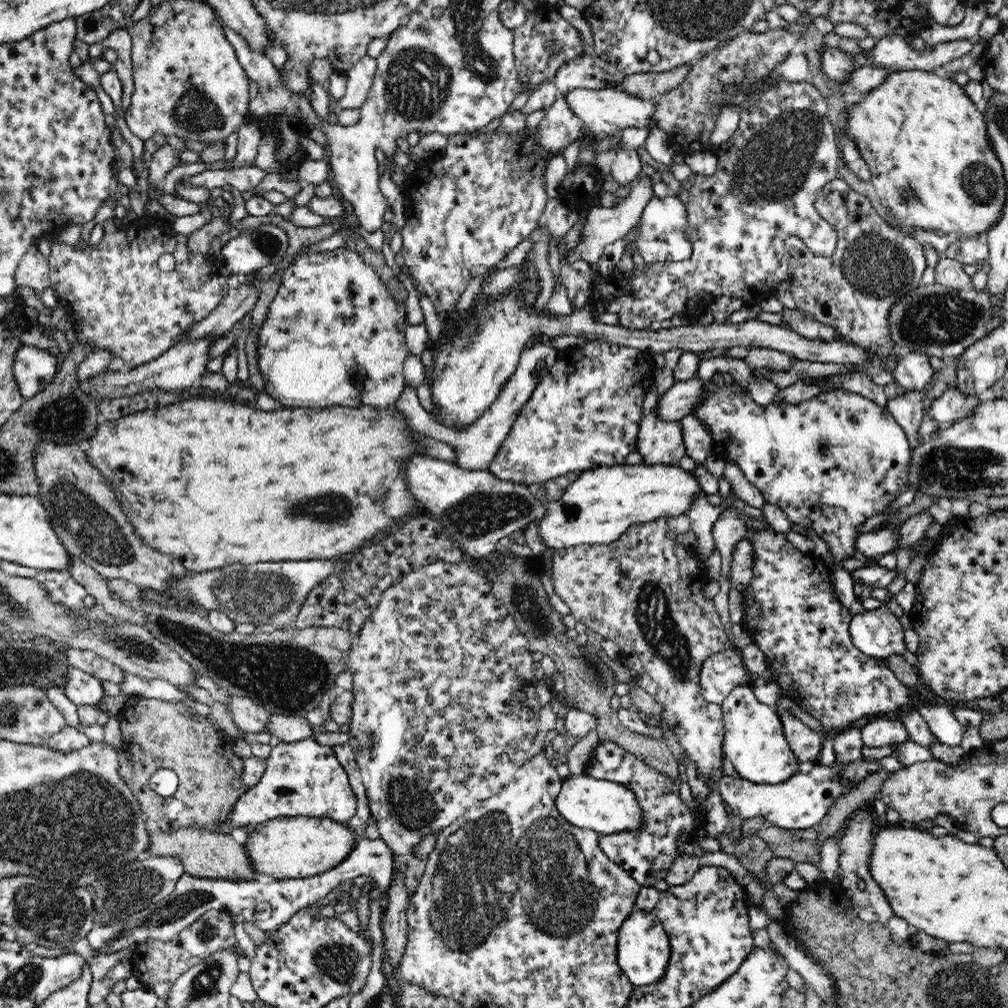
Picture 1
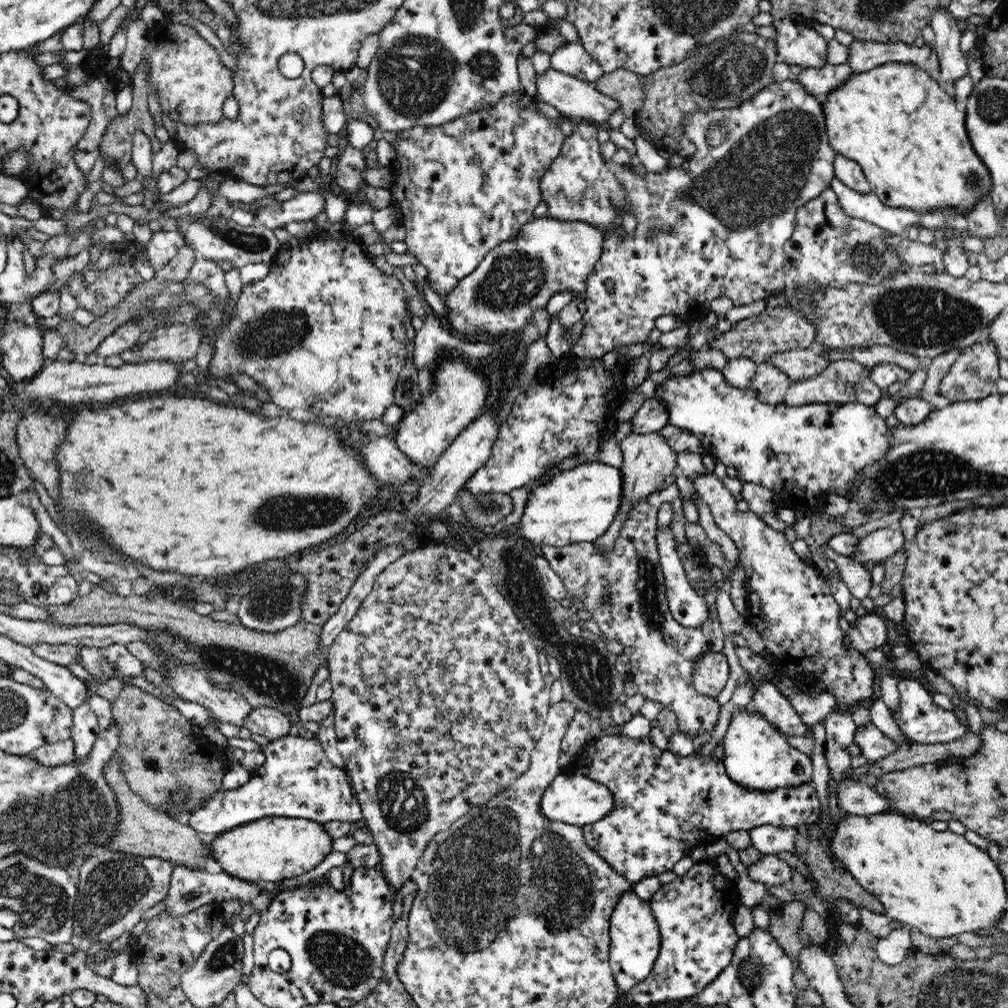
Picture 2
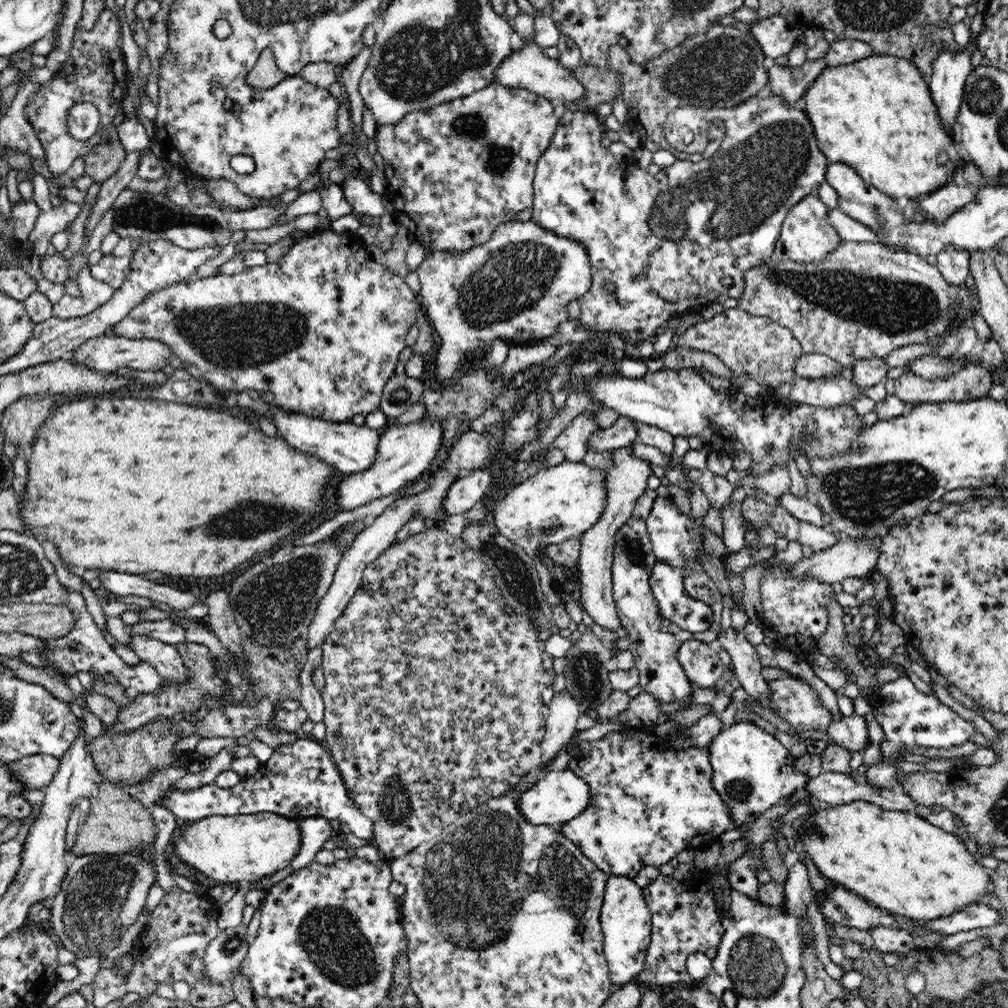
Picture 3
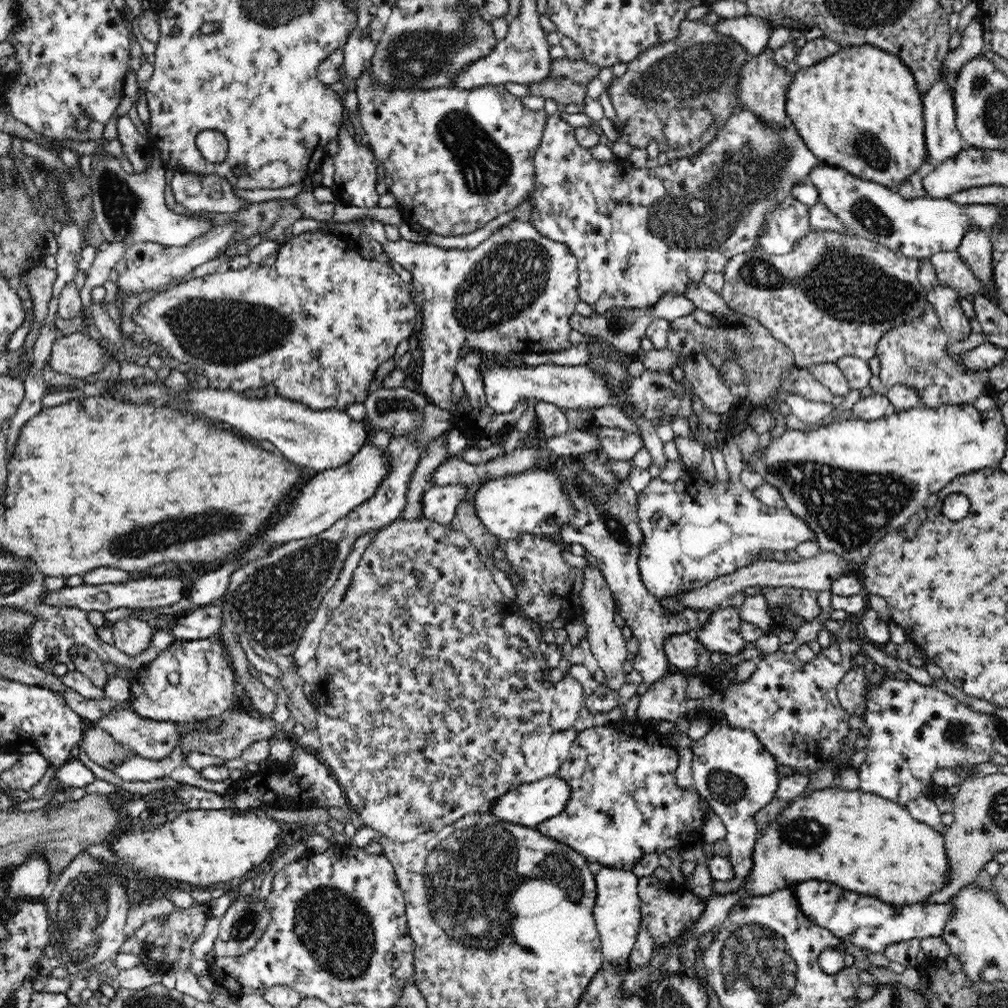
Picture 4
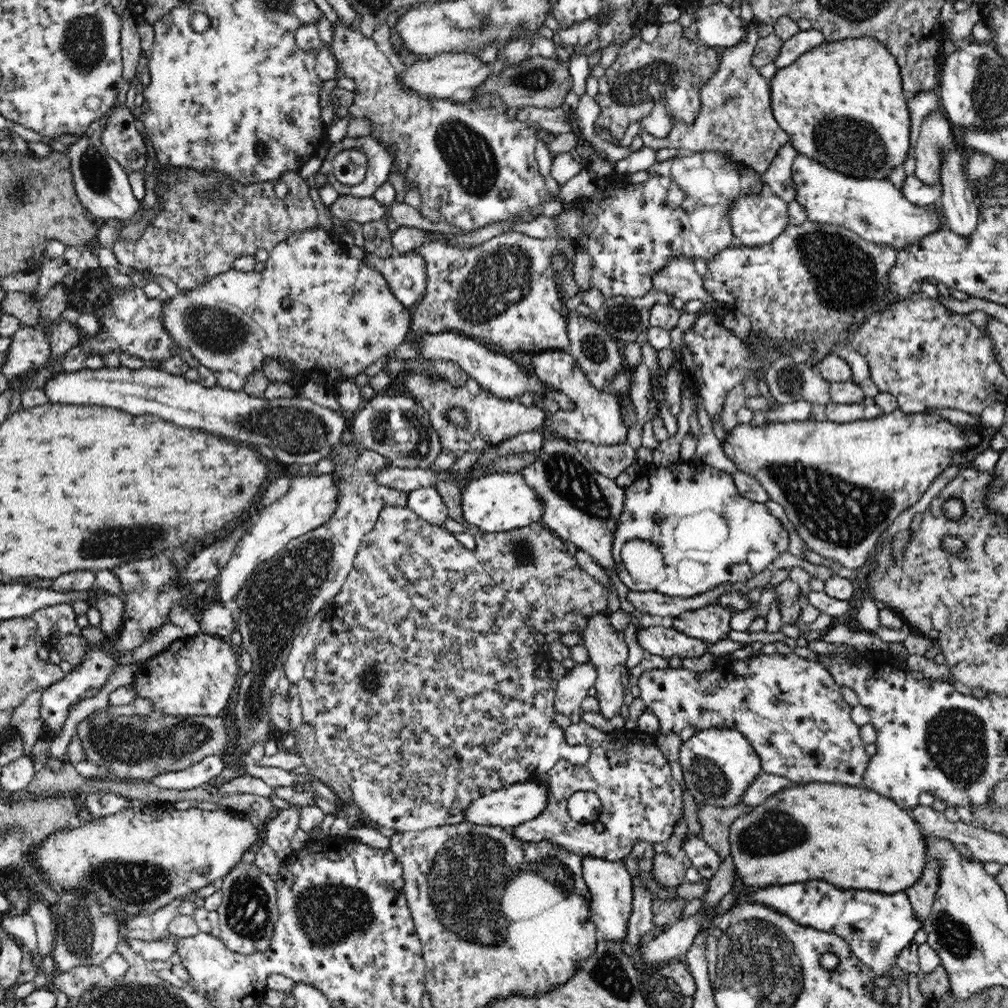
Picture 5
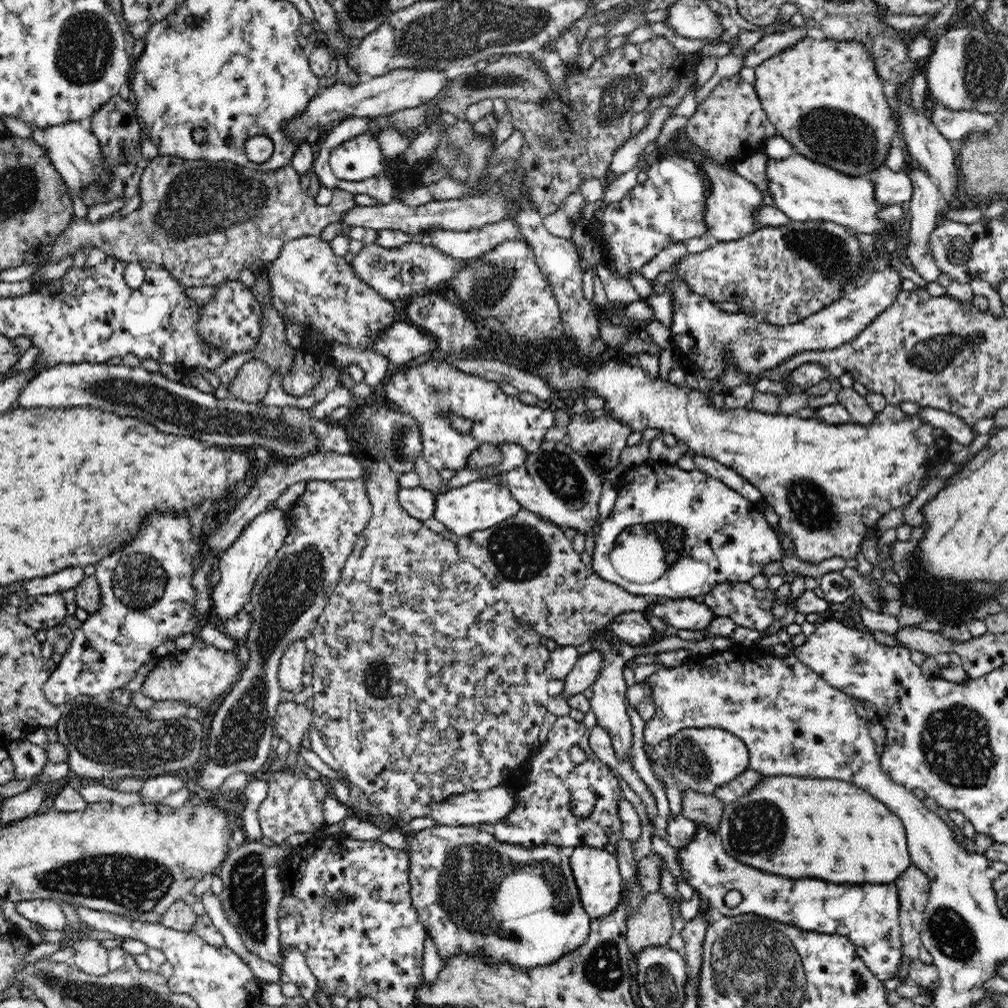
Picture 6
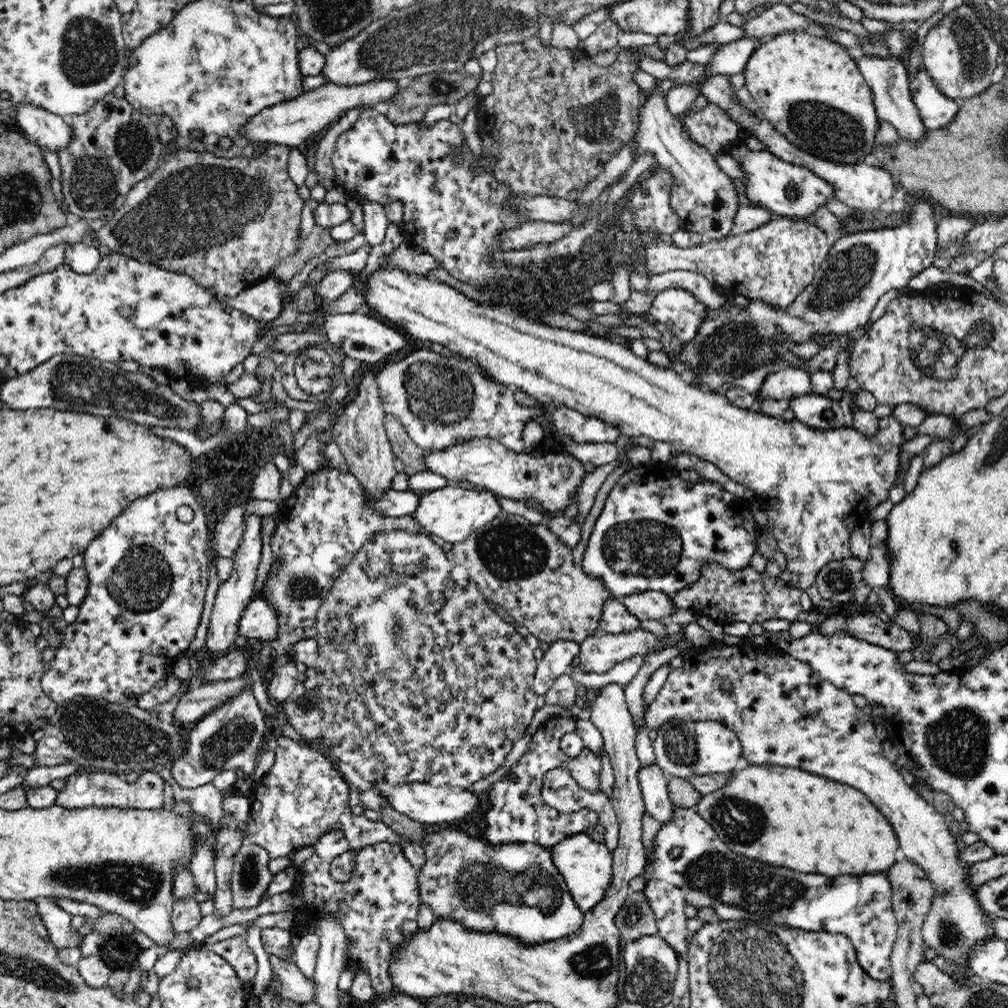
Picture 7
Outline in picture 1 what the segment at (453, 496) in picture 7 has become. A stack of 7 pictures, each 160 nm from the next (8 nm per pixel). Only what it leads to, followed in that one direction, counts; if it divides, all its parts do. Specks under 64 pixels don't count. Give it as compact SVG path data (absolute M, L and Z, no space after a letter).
M639 464L596 467L580 473L567 486L558 500L547 501L546 514L539 520L538 530L541 540L554 549L570 548L582 544L613 543L628 527L636 523L647 523L660 517L672 518L690 510L693 498L702 491L698 487L695 474L684 471L676 464Z

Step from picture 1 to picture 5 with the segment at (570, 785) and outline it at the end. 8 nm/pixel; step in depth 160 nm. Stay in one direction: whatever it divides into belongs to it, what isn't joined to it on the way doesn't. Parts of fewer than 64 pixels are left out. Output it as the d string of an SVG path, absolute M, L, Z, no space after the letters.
M539 778L513 784L511 787L477 798L464 810L465 822L483 826L502 826L510 829L536 819L546 809L548 785Z

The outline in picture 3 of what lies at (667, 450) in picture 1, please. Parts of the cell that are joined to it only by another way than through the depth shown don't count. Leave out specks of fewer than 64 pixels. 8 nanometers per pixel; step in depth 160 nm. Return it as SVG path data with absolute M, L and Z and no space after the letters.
M618 448L612 453L612 466L600 470L606 476L606 504L599 522L594 523L579 538L580 556L580 604L586 610L593 622L606 628L618 630L621 627L619 614L613 599L613 556L616 531L633 514L633 508L640 495L647 489L647 480L652 475L650 462L636 458L631 453L631 448Z

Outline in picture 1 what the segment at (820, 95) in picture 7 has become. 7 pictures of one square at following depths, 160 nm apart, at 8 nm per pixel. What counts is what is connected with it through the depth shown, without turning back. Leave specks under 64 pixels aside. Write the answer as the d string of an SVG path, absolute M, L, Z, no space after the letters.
M903 70L891 72L876 87L857 103L854 103L847 112L847 119L843 126L844 139L855 140L863 159L868 163L872 174L872 186L874 186L882 206L886 209L890 217L896 222L914 228L924 230L942 230L952 239L978 239L985 237L987 232L992 230L992 226L998 222L1004 204L1006 204L1006 179L1004 178L1001 162L997 159L992 150L987 137L986 123L983 112L976 109L976 105L966 97L962 86L952 81L950 78L937 77L932 71L923 70Z

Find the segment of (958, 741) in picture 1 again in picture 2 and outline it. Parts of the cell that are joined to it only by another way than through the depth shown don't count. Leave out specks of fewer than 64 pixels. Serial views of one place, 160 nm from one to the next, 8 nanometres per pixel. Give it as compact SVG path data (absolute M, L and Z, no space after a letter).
M898 680L900 704L898 710L892 712L892 718L898 723L900 730L919 744L947 744L959 740L969 731L955 715L954 711L945 710L934 703L932 694L917 680Z

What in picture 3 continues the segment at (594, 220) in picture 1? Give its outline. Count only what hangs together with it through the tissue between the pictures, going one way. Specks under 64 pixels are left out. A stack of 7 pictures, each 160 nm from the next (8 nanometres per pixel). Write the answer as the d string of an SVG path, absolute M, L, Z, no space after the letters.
M512 221L500 224L492 238L480 246L461 253L430 251L418 270L421 290L418 299L429 324L438 332L440 344L436 354L436 380L452 383L452 376L466 354L480 354L483 346L500 340L508 347L530 347L556 335L558 326L568 320L568 302L589 291L592 282L590 259L584 245L570 237L558 237L534 222Z

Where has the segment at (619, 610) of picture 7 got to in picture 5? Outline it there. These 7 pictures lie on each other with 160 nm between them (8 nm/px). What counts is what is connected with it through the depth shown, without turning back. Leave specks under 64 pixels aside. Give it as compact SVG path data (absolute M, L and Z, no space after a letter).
M637 625L636 638L638 644L644 651L654 654L654 656L662 656L666 659L672 658L672 656L678 656L683 660L684 658L694 658L702 656L707 652L707 648L710 644L706 641L688 636L674 627L660 626L648 626L645 628L641 625Z

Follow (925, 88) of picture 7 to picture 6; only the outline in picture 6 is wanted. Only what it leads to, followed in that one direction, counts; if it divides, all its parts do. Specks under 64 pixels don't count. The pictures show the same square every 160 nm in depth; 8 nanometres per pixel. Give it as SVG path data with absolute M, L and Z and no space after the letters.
M937 102L929 108L928 115L934 126L950 141L955 150L958 150L959 142L971 132L994 133L997 130L995 115L982 114L976 110L956 111Z

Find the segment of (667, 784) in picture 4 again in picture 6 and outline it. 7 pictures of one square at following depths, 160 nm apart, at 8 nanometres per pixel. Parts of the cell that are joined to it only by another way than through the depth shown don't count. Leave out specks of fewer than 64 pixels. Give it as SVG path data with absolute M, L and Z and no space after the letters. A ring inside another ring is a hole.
M569 715L559 717L547 735L544 746L535 751L525 768L528 783L525 787L515 788L517 803L514 812L500 820L491 831L500 842L526 848L554 844L573 849L584 845L602 849L608 844L610 832L617 835L622 828L617 800L626 796L618 785L614 770L610 770L590 749L590 729L583 722L576 722ZM576 752L581 759L576 758ZM572 786L588 788L596 794L596 806L588 818L579 818L570 812Z

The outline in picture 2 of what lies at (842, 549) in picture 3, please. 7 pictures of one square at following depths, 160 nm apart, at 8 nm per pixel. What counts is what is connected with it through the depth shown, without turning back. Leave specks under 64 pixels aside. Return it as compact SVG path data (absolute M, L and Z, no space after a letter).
M897 525L880 528L861 538L850 557L870 567L872 564L883 562L886 558L894 556L895 552L901 550L905 540Z

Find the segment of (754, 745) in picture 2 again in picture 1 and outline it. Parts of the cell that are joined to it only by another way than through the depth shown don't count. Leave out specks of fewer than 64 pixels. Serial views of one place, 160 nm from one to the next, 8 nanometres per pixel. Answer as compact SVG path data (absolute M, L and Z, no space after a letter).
M751 685L734 688L720 706L724 720L724 756L732 762L739 776L756 784L778 784L804 770L790 749L782 720L776 710L756 699Z

